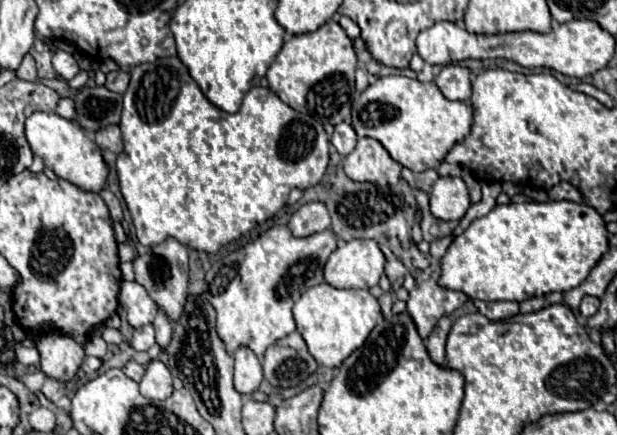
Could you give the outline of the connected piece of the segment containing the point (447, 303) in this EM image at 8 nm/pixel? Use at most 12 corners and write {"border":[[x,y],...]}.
{"border":[[439,264],[417,276],[407,298],[423,340],[445,312],[467,300],[463,292],[441,288]]}

